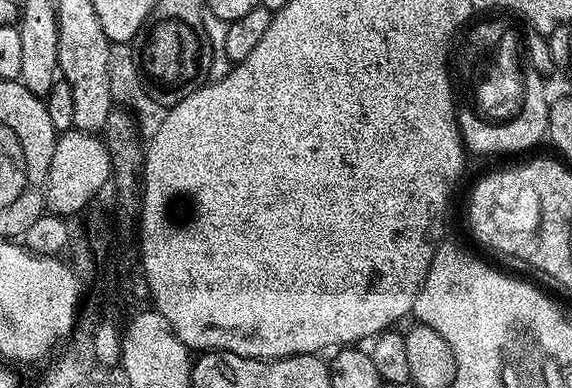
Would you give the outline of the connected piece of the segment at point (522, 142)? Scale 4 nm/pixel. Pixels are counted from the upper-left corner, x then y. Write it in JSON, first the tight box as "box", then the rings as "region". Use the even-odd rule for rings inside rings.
{"box":[456,69,550,153],"region":[[[532,69],[523,74],[524,102],[519,111],[508,121],[489,121],[487,117],[471,108],[461,108],[456,114],[456,122],[460,128],[460,138],[464,141],[464,148],[472,153],[524,153],[532,149],[548,136],[550,123],[550,96],[544,86],[544,77],[538,70]]]}

